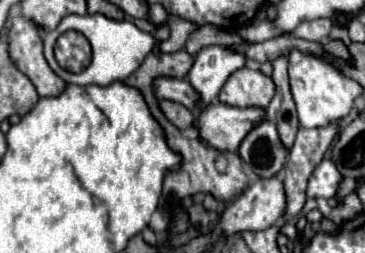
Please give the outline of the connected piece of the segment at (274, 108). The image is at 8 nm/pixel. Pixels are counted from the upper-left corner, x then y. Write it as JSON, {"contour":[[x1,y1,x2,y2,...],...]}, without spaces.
{"contour":[[279,57,273,61,273,83,275,83,275,97,267,107,267,119,277,125,279,137,289,151,293,147,295,135,299,131,299,121,295,113,295,103,289,91,289,77,287,77,287,57]]}

